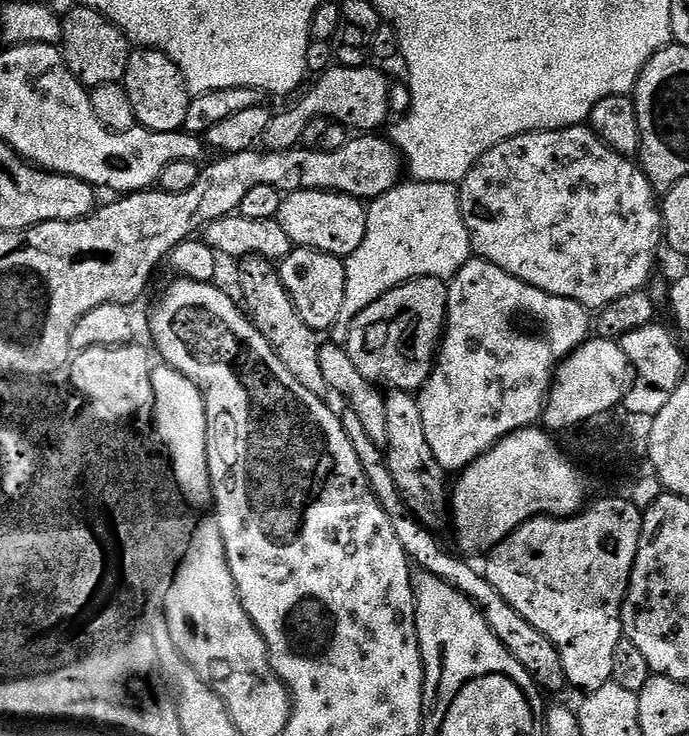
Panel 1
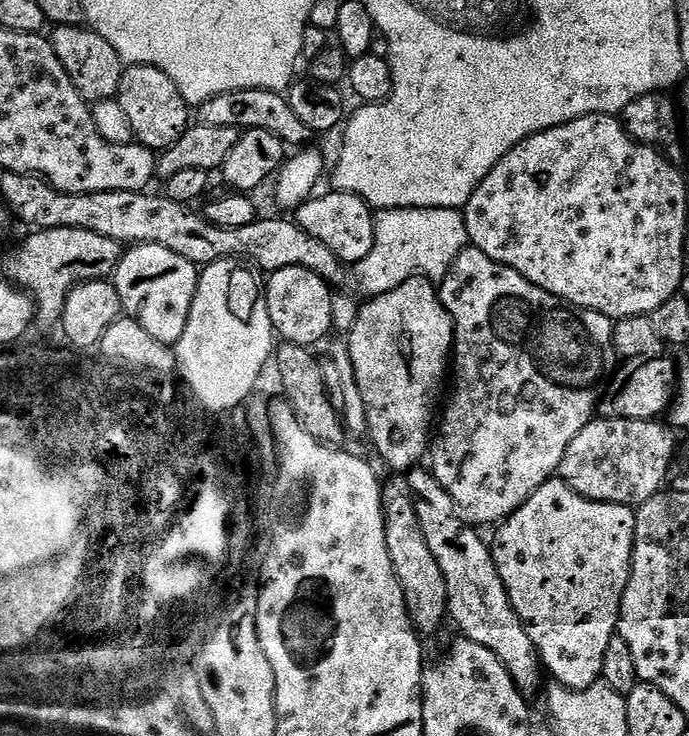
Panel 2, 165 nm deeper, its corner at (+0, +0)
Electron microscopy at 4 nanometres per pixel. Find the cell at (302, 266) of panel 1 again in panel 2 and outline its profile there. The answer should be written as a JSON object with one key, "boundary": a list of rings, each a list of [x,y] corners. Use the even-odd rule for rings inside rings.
{"boundary":[[[286,266],[286,270],[278,270],[267,277],[266,287],[263,289],[263,301],[269,308],[270,322],[275,335],[281,341],[290,344],[302,344],[313,346],[319,340],[324,340],[328,332],[333,331],[332,326],[332,302],[334,299],[333,289],[318,274],[306,270],[302,266]]]}

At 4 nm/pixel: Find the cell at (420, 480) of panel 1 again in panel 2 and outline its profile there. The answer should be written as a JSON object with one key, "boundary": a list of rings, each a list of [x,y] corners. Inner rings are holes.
{"boundary":[[[417,466],[407,473],[408,485],[412,491],[412,497],[416,500],[418,510],[418,522],[422,522],[422,534],[426,534],[426,546],[434,554],[434,559],[442,569],[442,578],[446,578],[448,587],[448,616],[460,627],[459,635],[470,642],[478,642],[478,646],[486,646],[490,654],[502,662],[509,671],[510,678],[517,684],[517,689],[524,697],[532,698],[540,688],[540,679],[546,676],[542,667],[540,655],[536,653],[534,642],[530,642],[530,634],[524,628],[520,615],[514,610],[510,598],[506,594],[506,586],[496,569],[496,563],[492,557],[491,547],[479,536],[477,529],[466,526],[466,521],[460,515],[456,503],[446,494],[446,490],[436,479],[427,467]]]}

